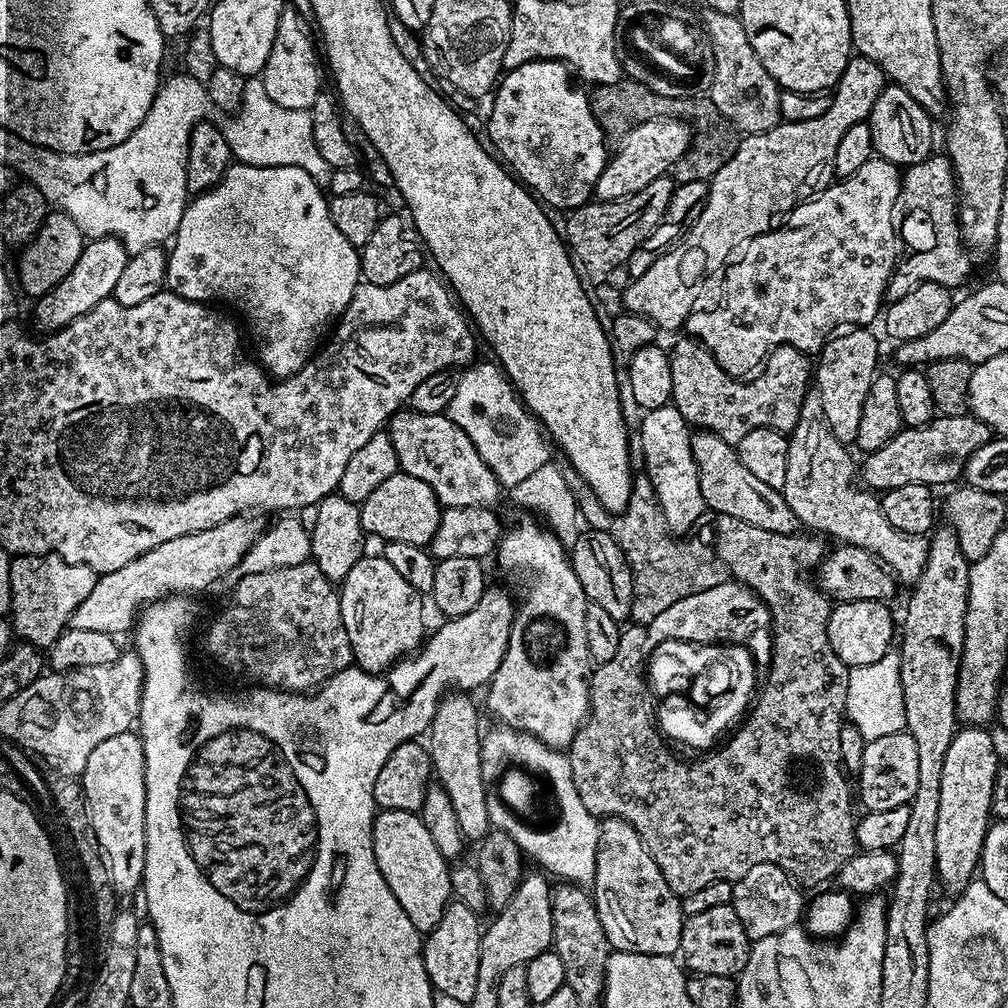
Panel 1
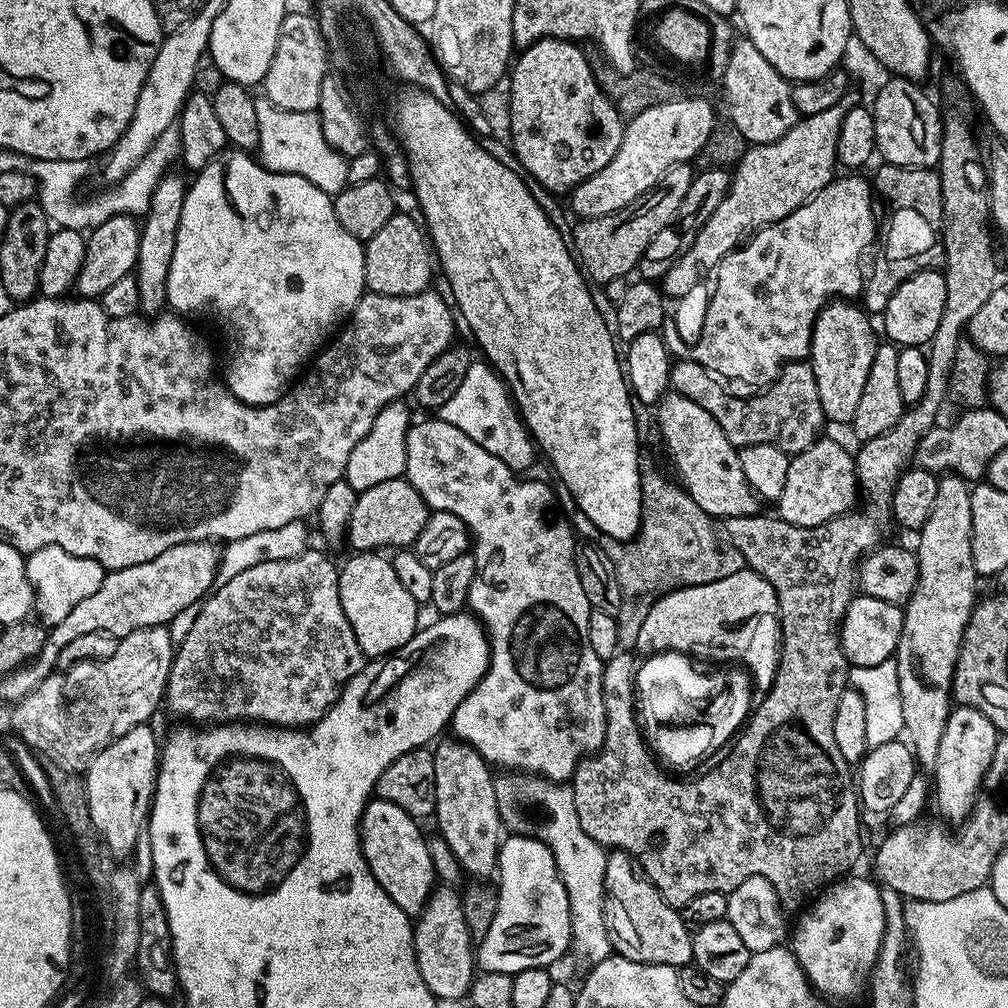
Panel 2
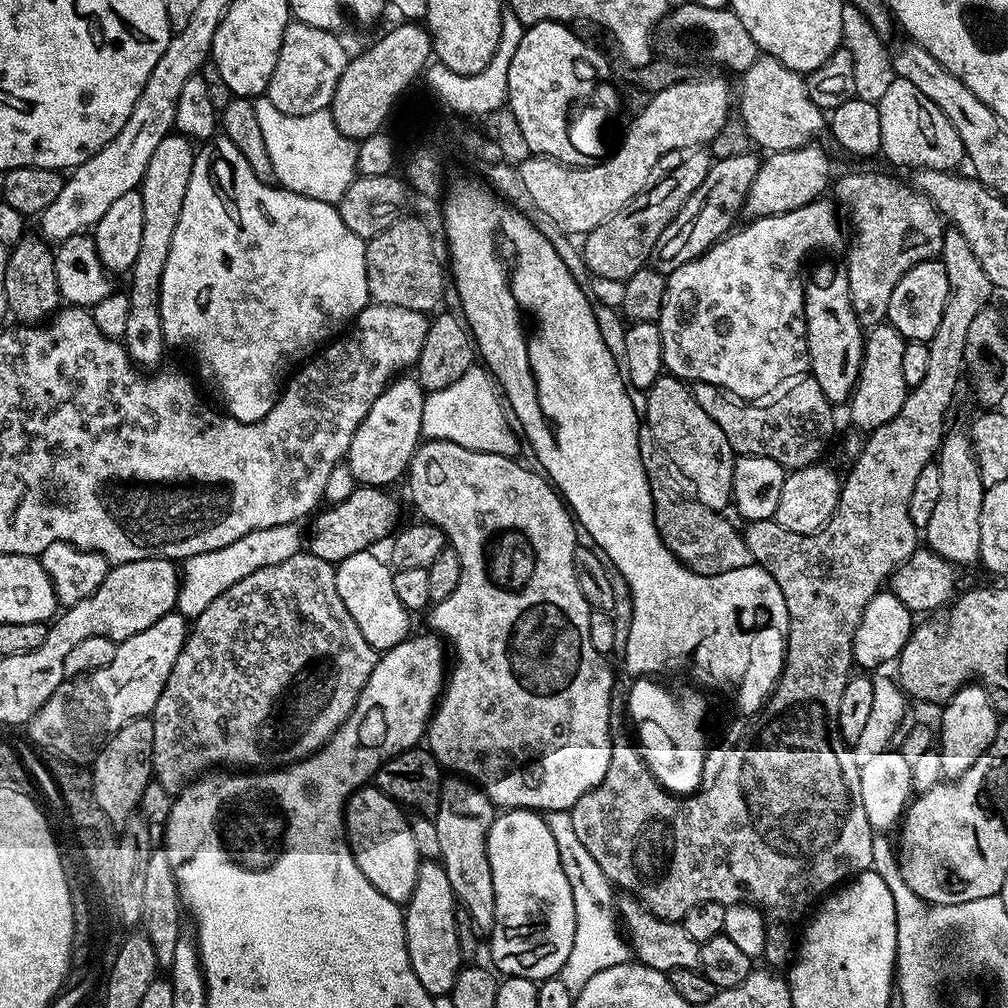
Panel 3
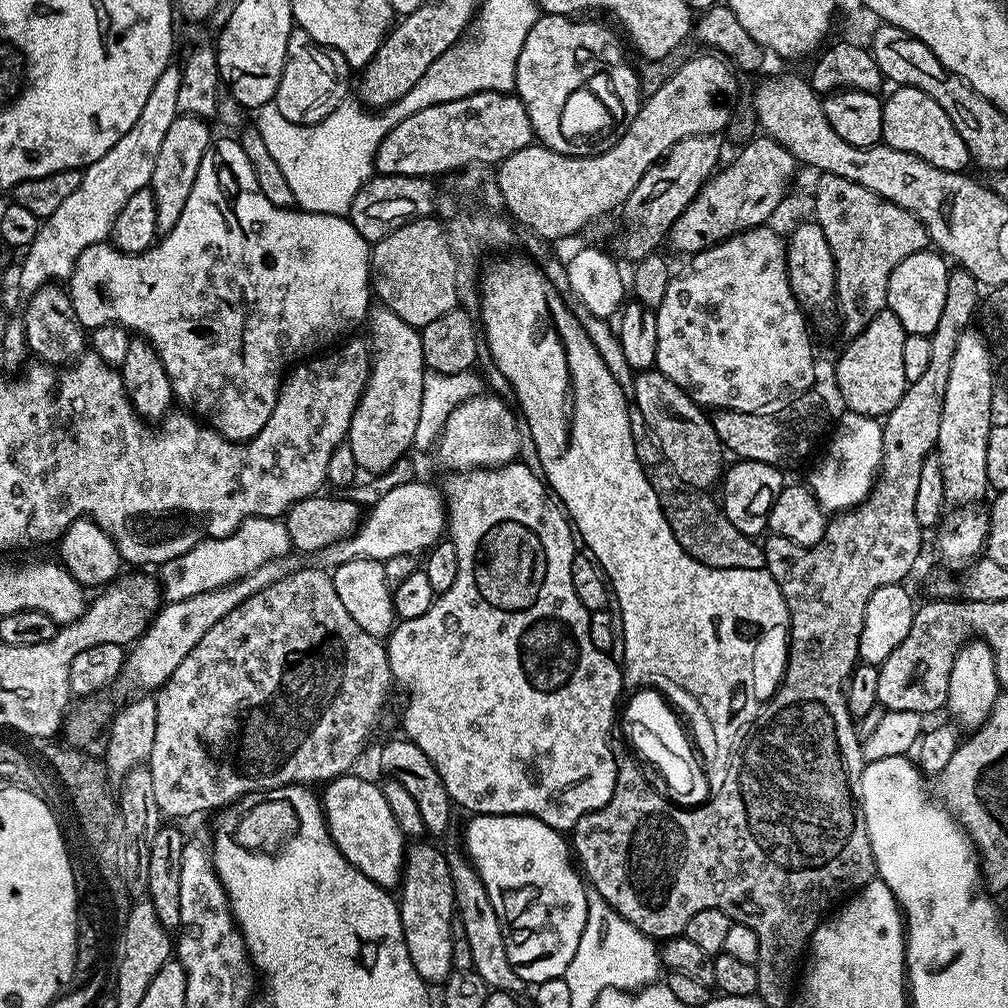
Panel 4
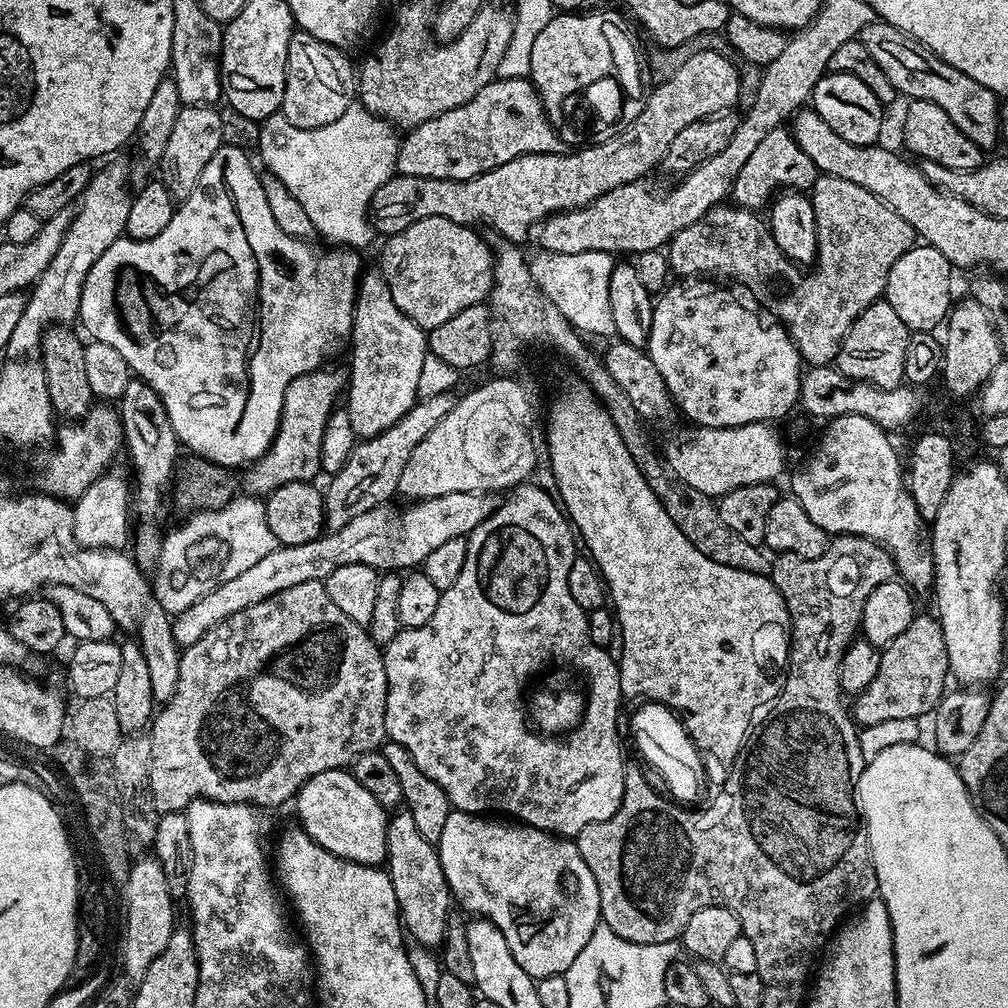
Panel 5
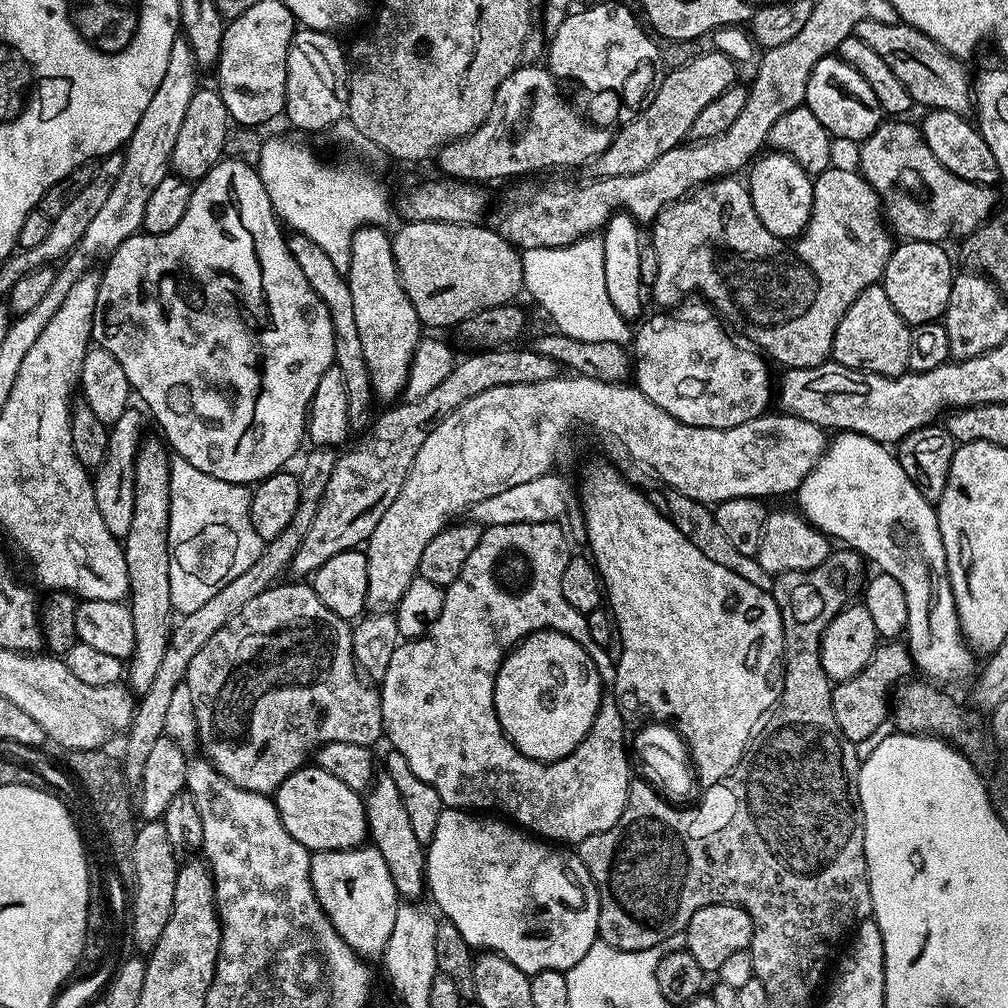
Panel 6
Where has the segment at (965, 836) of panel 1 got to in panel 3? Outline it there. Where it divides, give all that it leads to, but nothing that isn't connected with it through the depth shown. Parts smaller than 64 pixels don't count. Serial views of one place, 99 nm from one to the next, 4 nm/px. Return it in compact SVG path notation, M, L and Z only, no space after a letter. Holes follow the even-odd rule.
M969 682L956 691L956 695L943 705L940 716L940 744L938 751L942 758L944 776L955 778L961 776L994 742L996 725L998 723L998 709L988 689L976 682Z

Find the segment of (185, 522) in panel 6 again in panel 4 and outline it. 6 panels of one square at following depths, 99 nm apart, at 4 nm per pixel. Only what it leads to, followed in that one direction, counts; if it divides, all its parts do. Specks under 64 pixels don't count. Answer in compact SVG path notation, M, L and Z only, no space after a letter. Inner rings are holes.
M252 516L240 523L230 534L198 542L190 550L186 550L186 554L178 554L178 558L170 558L159 565L158 583L167 603L182 602L186 598L194 598L194 594L233 584L235 580L241 580L246 574L250 574L250 570L258 570L258 566L263 566L265 562L282 558L292 551L290 534L283 519L274 516Z

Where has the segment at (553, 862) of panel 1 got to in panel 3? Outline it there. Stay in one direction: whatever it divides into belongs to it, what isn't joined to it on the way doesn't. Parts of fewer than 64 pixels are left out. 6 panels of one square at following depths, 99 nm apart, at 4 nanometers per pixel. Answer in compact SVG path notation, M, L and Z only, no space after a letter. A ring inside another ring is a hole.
M571 811L549 812L546 819L550 834L558 842L558 858L562 858L562 870L566 870L566 882L574 894L574 946L570 946L570 958L562 966L559 978L573 994L580 992L594 974L600 970L610 970L610 966L627 964L630 960L630 945L618 923L618 904L612 900L614 885L602 874L602 866L594 862L594 857L586 851L586 846L574 834Z

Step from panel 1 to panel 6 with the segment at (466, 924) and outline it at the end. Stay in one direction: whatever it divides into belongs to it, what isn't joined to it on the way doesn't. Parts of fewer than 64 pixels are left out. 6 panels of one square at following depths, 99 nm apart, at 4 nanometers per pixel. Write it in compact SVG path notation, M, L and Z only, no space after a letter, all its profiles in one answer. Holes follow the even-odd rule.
M386 774L377 775L363 801L371 847L382 854L386 870L390 870L390 878L396 887L397 897L408 902L419 901L419 896L426 892L426 846L418 842L414 835L410 817L406 815L406 805L402 803L402 794L398 794L398 786L394 786L394 778Z

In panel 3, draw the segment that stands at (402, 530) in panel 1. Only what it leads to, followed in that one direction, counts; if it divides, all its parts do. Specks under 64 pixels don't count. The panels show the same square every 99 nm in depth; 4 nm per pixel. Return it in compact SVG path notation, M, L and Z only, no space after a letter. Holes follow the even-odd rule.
M358 486L354 494L350 494L350 498L317 511L311 521L312 537L309 540L307 537L306 540L307 551L337 565L350 558L350 554L369 551L376 546L372 544L378 543L379 540L387 541L401 523L400 504L390 493L391 491L382 488Z

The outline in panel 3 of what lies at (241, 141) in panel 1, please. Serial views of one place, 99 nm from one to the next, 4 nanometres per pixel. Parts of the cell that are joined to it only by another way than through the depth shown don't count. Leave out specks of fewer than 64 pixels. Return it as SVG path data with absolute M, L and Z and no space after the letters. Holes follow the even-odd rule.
M267 95L255 97L254 103L259 129L262 130L263 141L266 142L267 153L270 154L270 160L274 166L275 183L281 188L290 190L292 194L302 194L306 198L318 198L318 202L339 205L342 194L346 194L346 190L358 175L356 170L357 141L346 138L346 134L338 130L331 111L325 110L305 116L282 114L282 110L278 110L278 106L274 106L274 102L270 102Z

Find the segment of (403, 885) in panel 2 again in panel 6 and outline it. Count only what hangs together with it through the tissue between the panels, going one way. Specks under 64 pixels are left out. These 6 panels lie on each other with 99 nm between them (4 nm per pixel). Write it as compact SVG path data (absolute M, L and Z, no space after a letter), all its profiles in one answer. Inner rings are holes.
M315 766L300 768L276 788L274 799L282 826L311 853L341 852L365 843L368 823L361 793L350 790L346 782L338 782L338 778L326 774L326 770Z

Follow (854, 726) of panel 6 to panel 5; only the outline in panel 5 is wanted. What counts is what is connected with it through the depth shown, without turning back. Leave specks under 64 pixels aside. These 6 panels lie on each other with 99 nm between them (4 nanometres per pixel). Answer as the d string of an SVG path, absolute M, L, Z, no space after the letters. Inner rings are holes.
M917 614L912 617L910 626L881 651L878 674L874 674L870 686L855 697L853 704L856 705L851 705L851 715L857 725L865 728L894 718L927 717L944 697L944 683L949 680L948 655L940 621L932 614Z

